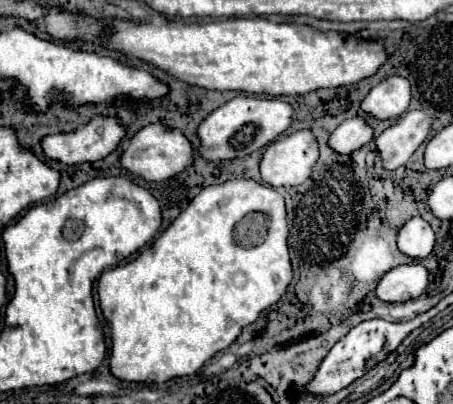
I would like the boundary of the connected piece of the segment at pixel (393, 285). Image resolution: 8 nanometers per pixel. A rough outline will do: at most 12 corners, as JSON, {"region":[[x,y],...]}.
{"region":[[421,263],[391,269],[377,285],[389,303],[417,299],[429,285]]}

